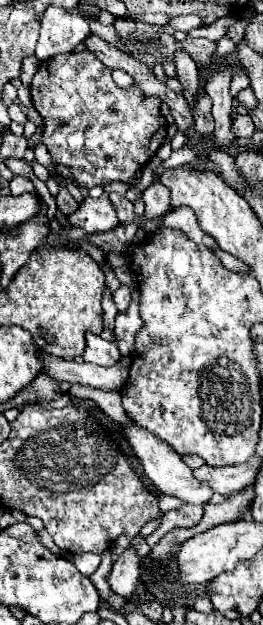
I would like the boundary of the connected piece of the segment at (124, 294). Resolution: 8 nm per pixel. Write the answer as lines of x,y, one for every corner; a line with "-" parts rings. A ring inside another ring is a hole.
120,286
120,288
114,292
112,298
114,298
118,310
124,312
124,310
128,308
128,304
130,304
130,288
128,288
128,286

